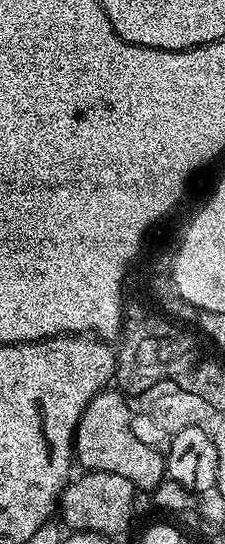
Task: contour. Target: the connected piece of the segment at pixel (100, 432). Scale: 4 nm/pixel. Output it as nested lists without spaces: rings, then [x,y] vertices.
[[[107,389],[88,401],[74,431],[74,457],[77,466],[82,466],[82,469],[116,473],[132,481],[139,492],[153,493],[167,478],[165,454],[157,447],[144,445],[144,441],[132,433],[130,403],[118,389]]]

